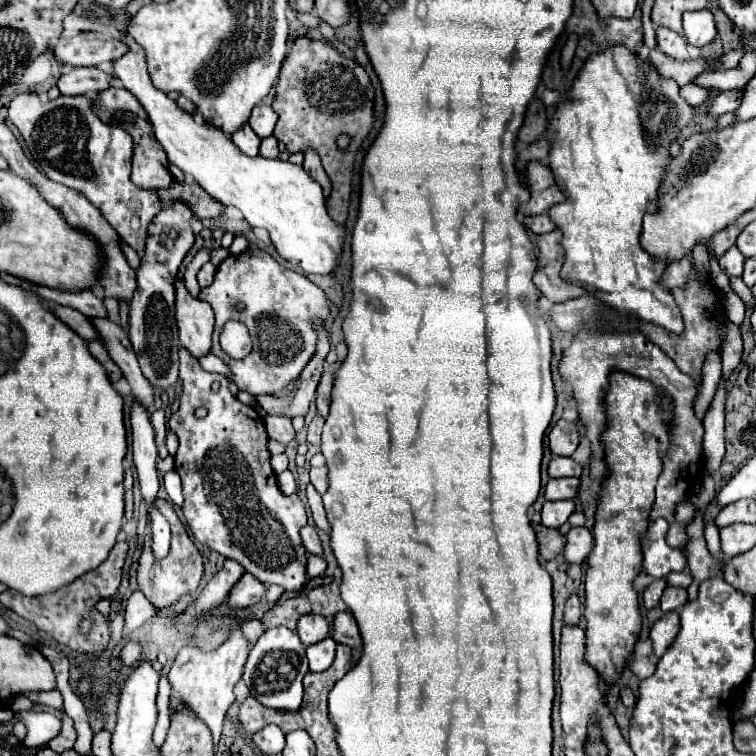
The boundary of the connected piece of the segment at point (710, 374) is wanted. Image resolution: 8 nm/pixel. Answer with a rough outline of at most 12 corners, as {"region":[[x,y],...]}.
{"region":[[708,351],[696,415],[702,419],[722,377],[722,357]]}

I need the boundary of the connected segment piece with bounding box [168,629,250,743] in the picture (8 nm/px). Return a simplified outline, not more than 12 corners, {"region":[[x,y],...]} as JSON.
{"region":[[240,629],[218,649],[182,647],[170,709],[192,707],[220,739],[250,651]]}

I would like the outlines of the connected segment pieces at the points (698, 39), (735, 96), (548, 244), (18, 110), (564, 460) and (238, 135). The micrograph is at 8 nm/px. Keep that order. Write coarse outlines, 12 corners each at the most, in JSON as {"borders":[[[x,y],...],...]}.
{"borders":[[[708,9],[686,11],[682,27],[688,45],[704,47],[716,37]],[[722,91],[706,109],[710,117],[734,111],[742,91]],[[558,229],[536,235],[534,285],[554,303],[586,291],[560,279],[564,253]],[[16,95],[32,163],[84,193],[136,253],[162,209],[132,137],[92,99]],[[552,457],[550,477],[580,477],[572,457]],[[248,123],[232,135],[242,153],[256,157],[260,139]]]}

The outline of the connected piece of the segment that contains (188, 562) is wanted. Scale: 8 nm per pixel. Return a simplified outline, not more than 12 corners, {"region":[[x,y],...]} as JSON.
{"region":[[170,501],[156,507],[172,525],[166,559],[154,561],[150,537],[138,587],[154,607],[194,593],[204,561]]}

